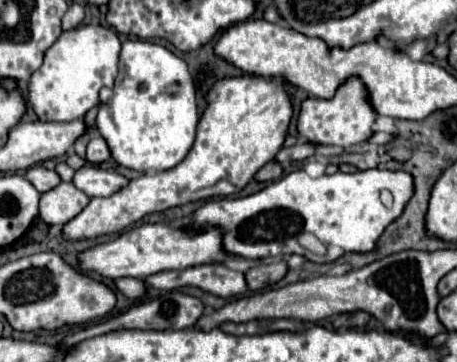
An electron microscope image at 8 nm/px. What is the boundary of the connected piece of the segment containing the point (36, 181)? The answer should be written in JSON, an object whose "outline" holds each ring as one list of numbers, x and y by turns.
{"outline":[[32,166,28,172,26,172,26,178,34,184,34,188,44,194,52,188,56,188,60,184,60,176,54,172,54,170,46,170,42,166]]}

